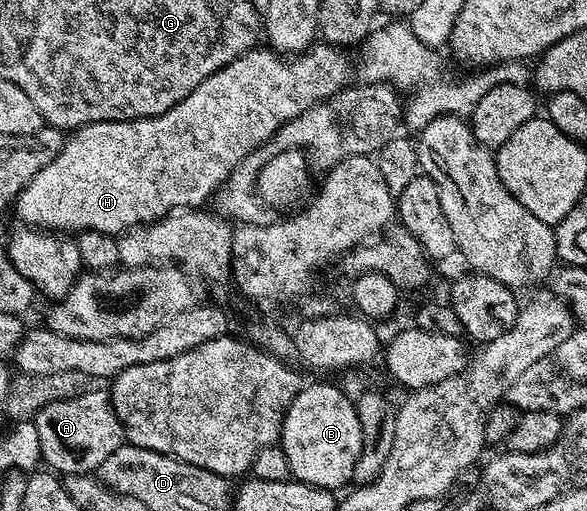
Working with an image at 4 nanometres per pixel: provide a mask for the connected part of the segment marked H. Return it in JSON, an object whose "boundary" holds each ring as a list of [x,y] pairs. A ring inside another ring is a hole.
{"boundary":[[[315,45],[289,61],[273,50],[265,50],[246,51],[239,59],[232,61],[224,69],[212,73],[200,85],[196,85],[192,94],[184,97],[184,101],[180,101],[164,113],[153,115],[147,119],[121,119],[119,123],[89,123],[86,127],[77,128],[65,140],[60,153],[48,165],[44,165],[44,169],[40,169],[40,173],[36,173],[36,177],[32,177],[32,181],[28,181],[28,185],[19,193],[16,208],[18,207],[18,215],[22,218],[21,222],[35,229],[45,229],[51,233],[99,231],[102,234],[118,237],[132,227],[141,227],[144,223],[154,223],[157,219],[163,219],[168,212],[175,211],[177,207],[202,207],[205,204],[205,199],[207,202],[213,196],[214,192],[218,190],[218,186],[236,169],[236,165],[240,165],[240,161],[244,161],[244,157],[248,157],[248,153],[252,153],[252,149],[268,142],[285,123],[292,121],[292,117],[298,117],[300,113],[312,109],[326,99],[331,99],[338,92],[343,91],[345,87],[351,86],[352,63],[350,67],[350,59],[346,56],[349,54],[345,50],[329,45]]]}

